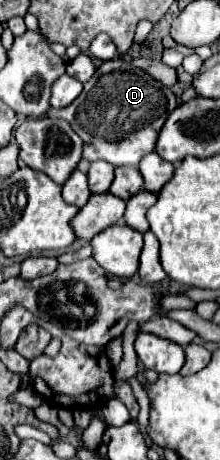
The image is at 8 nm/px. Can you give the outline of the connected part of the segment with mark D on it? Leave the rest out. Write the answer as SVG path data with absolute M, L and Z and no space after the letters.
M113 58L95 70L95 76L85 82L77 100L61 110L51 108L47 116L63 118L71 124L85 142L83 158L89 162L105 160L113 166L139 166L139 160L155 150L157 134L175 106L177 98L171 88L165 88L161 82L123 58Z

